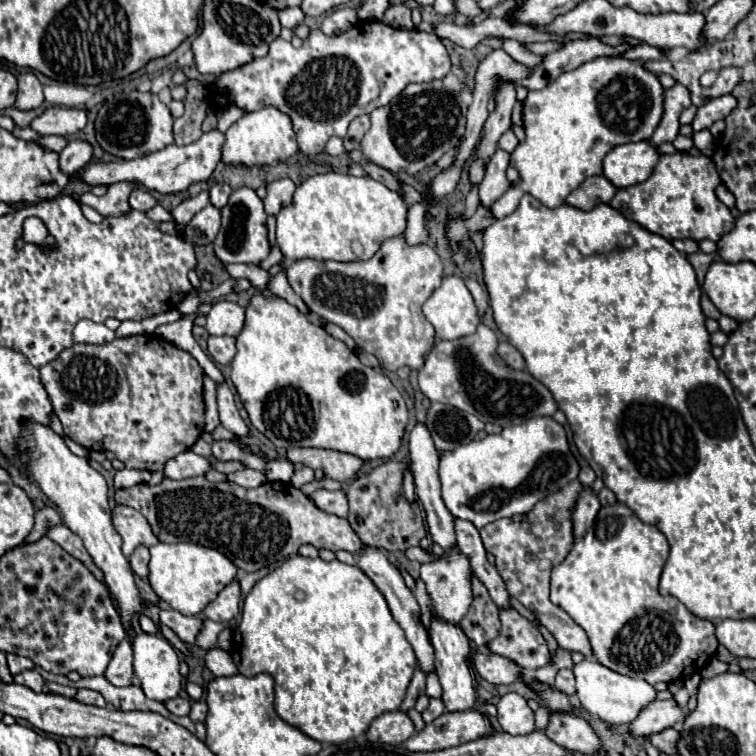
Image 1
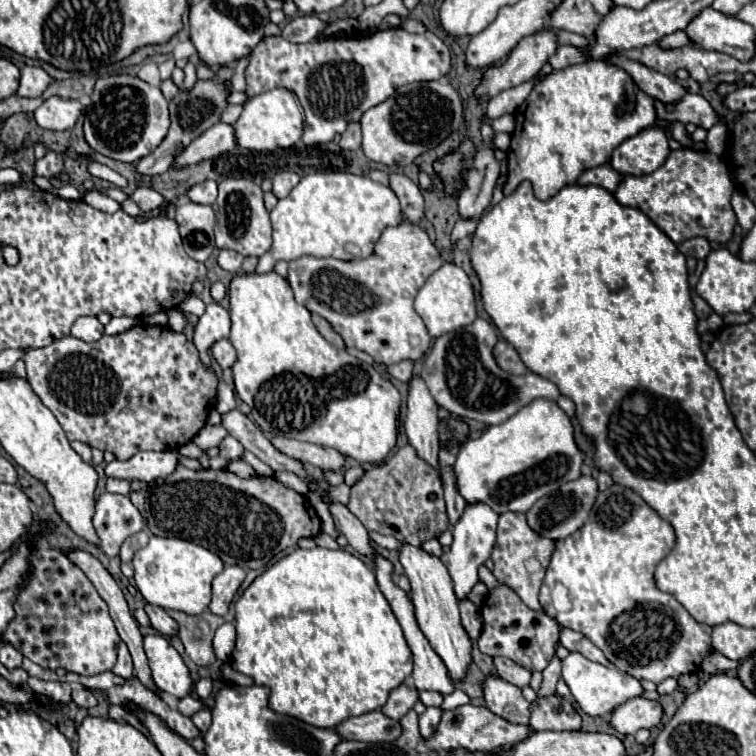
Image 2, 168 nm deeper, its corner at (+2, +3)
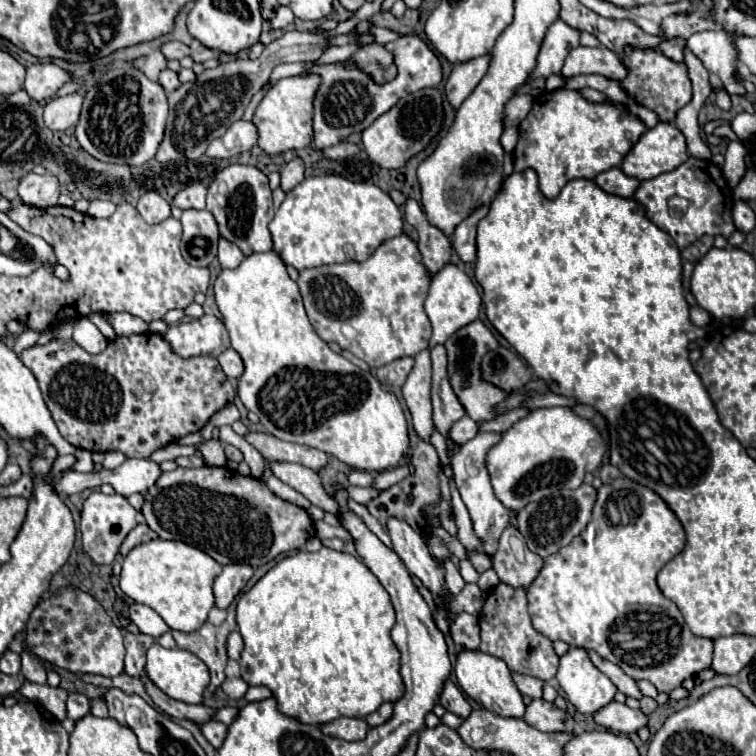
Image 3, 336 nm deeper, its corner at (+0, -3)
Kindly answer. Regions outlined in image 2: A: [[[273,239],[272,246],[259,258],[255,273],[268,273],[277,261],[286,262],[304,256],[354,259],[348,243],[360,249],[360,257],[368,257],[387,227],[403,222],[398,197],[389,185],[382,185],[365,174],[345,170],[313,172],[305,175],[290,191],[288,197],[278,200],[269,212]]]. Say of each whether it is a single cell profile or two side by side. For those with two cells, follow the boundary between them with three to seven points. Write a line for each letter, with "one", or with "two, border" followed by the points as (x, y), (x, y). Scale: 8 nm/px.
A: one

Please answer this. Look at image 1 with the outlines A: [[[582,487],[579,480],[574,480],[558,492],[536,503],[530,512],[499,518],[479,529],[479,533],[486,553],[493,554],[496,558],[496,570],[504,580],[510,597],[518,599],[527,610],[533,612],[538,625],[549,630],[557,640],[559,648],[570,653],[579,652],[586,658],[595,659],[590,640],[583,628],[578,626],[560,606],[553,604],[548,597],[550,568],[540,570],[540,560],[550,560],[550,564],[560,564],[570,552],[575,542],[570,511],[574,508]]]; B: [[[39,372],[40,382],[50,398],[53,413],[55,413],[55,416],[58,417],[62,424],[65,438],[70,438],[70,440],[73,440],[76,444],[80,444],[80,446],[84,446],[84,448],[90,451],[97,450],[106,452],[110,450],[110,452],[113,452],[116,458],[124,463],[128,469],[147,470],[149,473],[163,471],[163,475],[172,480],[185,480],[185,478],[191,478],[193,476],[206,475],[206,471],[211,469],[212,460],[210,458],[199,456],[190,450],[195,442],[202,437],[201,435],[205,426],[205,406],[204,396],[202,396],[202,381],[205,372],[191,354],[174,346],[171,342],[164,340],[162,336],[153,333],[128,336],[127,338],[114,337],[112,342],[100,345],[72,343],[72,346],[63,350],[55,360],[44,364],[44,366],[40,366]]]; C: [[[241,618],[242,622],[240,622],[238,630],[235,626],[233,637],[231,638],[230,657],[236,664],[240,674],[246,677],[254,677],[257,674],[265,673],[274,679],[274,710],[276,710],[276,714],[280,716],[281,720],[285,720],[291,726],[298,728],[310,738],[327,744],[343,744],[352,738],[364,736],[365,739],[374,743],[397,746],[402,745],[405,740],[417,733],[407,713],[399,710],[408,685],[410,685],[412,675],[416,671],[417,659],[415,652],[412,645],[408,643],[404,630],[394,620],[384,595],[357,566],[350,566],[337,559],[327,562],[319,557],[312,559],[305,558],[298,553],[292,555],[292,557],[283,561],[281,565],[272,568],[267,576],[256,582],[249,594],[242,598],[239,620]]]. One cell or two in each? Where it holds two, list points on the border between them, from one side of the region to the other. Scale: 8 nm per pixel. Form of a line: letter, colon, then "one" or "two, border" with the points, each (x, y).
A: one
B: two, border (189, 450), (187, 449), (171, 457), (163, 465), (163, 470)
C: two, border (398, 710), (386, 711), (378, 715), (369, 724), (365, 735)

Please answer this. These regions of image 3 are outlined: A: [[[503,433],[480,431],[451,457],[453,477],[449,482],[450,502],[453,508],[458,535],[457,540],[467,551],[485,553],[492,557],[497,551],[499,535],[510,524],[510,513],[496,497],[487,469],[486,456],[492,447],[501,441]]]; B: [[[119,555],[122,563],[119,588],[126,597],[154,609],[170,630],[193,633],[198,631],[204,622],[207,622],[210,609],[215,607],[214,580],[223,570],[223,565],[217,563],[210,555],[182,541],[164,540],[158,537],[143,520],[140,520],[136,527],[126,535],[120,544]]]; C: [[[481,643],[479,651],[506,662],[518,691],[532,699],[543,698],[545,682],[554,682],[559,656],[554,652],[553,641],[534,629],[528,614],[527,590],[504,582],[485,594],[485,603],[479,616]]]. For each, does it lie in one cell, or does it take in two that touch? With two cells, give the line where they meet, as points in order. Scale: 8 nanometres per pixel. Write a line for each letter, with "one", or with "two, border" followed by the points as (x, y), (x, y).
A: two, border (453, 476), (460, 500), (465, 505), (471, 519), (473, 534), (483, 552)
B: two, border (157, 538), (151, 538), (136, 544), (121, 557)
C: two, border (513, 672), (529, 674), (540, 678), (544, 682)

